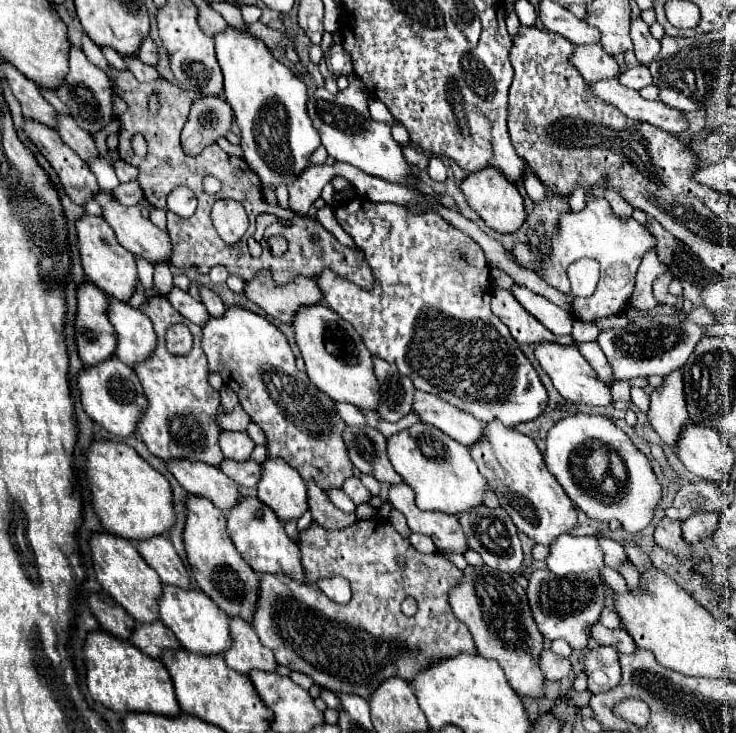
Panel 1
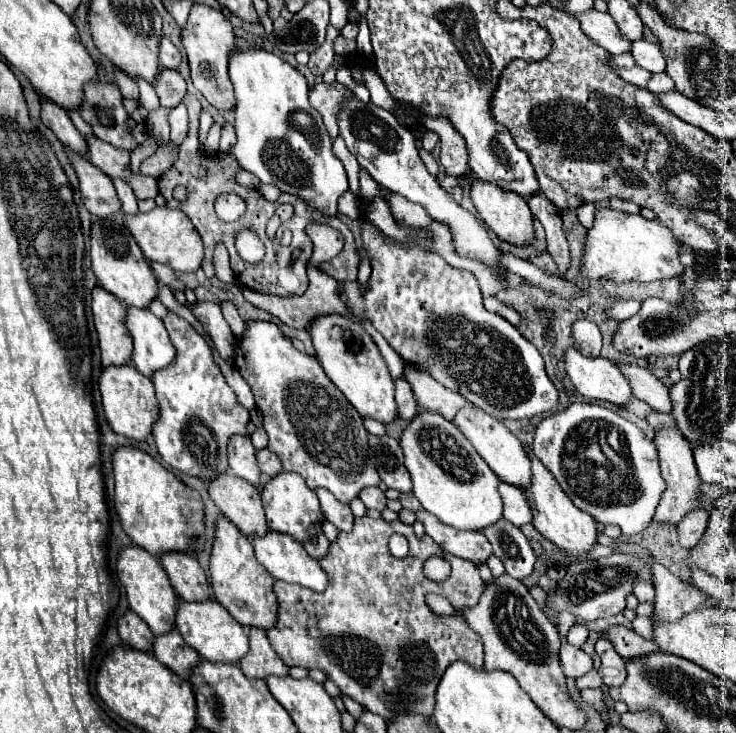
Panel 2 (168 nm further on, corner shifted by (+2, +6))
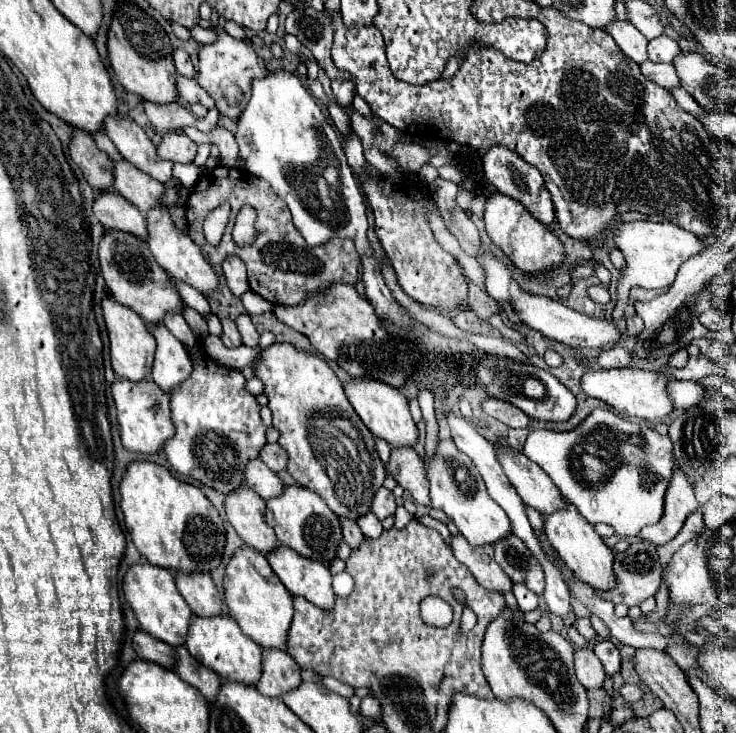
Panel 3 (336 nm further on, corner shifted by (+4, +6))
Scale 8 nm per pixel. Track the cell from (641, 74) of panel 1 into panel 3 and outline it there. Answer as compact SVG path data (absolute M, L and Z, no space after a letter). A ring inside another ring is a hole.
M659 36L649 42L649 60L653 62L673 62L677 54L681 54L681 48L669 36Z

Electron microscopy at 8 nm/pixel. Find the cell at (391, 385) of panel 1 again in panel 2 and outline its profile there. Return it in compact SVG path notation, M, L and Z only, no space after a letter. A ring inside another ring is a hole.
M405 378L395 380L395 402L397 402L397 410L399 410L401 420L411 420L415 416L417 404L415 404L411 386L407 384Z

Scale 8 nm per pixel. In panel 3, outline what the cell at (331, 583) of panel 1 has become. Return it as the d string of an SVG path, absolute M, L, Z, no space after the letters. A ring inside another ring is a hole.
M279 546L267 556L273 572L293 596L303 596L325 612L333 610L335 592L331 588L331 572L309 558L299 556L295 550Z

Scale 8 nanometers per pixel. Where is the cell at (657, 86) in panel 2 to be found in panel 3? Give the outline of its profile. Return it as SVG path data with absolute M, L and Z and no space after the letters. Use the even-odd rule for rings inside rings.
M675 88L675 90L671 90L671 94L677 98L677 102L681 104L681 108L687 110L689 114L693 114L693 116L697 116L697 118L701 116L701 112L705 114L705 110L703 110L703 108L701 108L701 106L699 106L699 104L697 104L697 102L683 90L683 88L679 88L679 90Z

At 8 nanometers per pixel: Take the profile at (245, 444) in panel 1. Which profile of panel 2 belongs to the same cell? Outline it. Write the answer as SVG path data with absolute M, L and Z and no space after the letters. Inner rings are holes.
M231 436L227 444L227 452L229 452L229 472L251 484L259 484L261 474L255 464L255 448L251 444L251 438Z

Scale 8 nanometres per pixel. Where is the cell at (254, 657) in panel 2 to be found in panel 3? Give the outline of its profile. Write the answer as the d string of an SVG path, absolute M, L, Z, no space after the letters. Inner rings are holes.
M263 650L263 676L257 690L263 696L279 698L301 684L301 668L281 650Z

